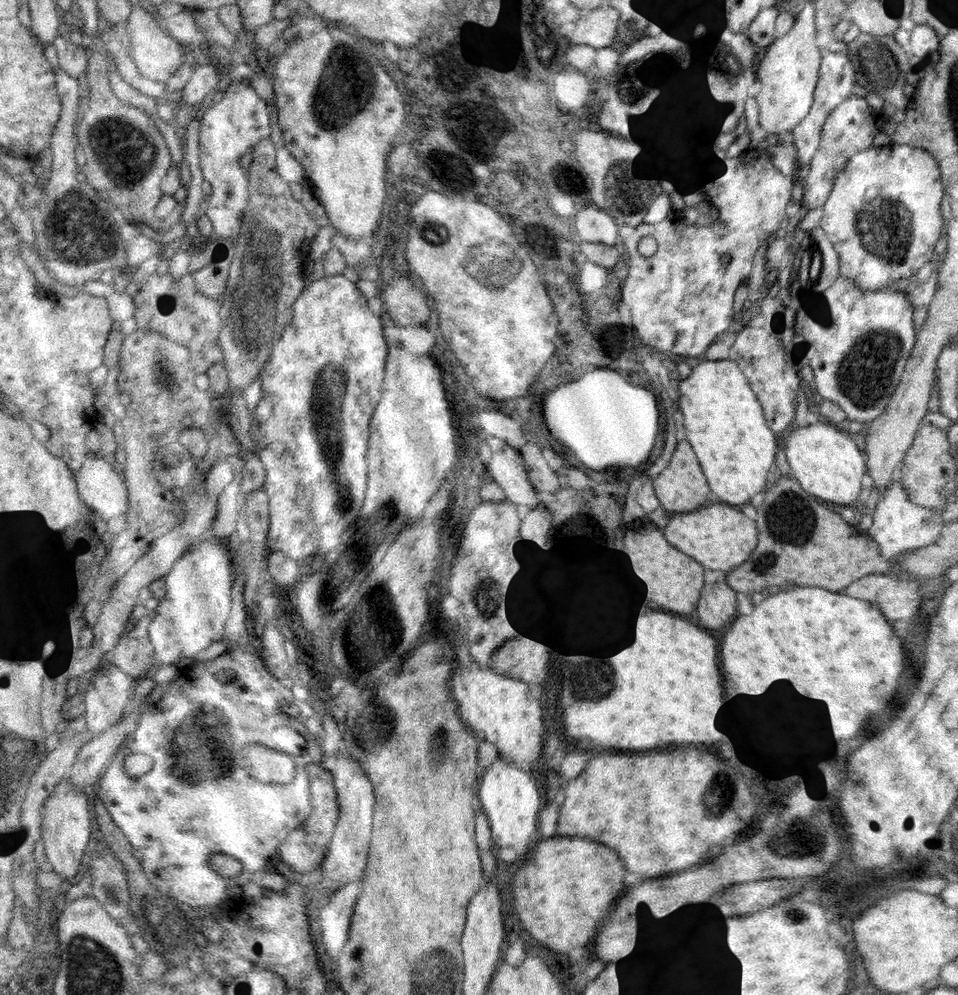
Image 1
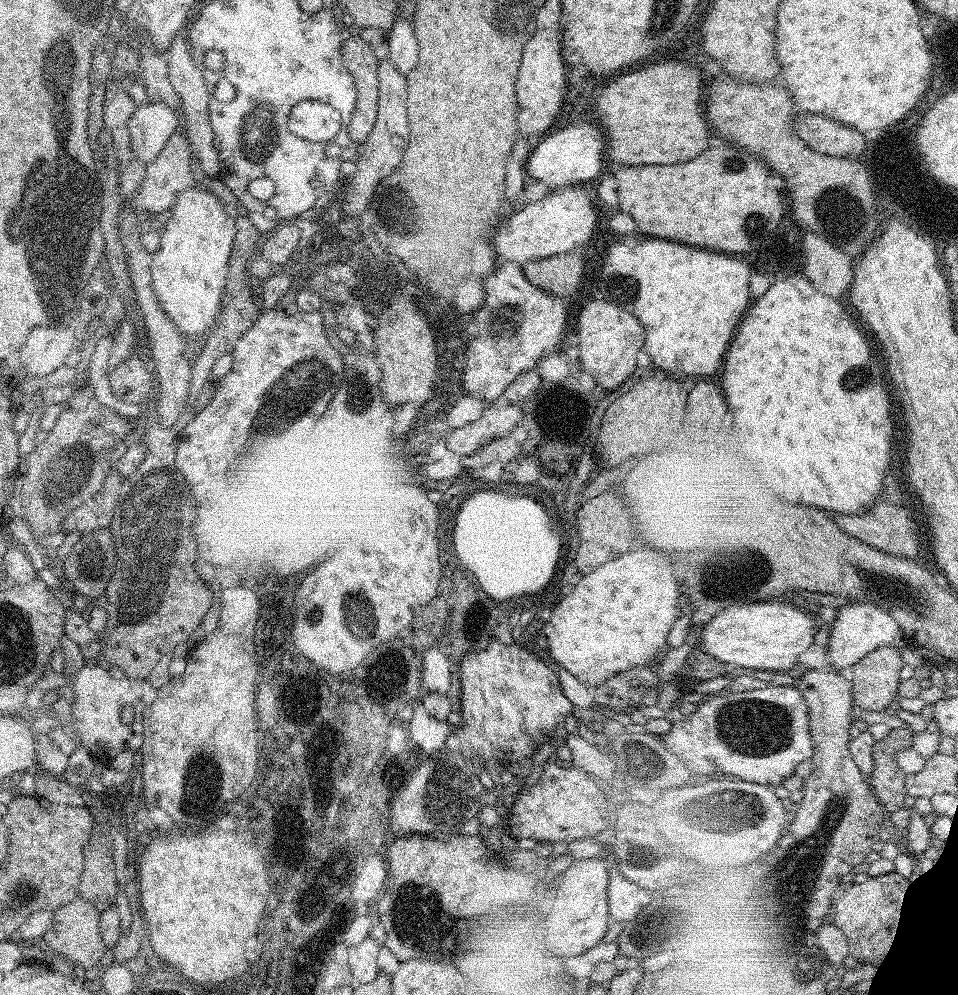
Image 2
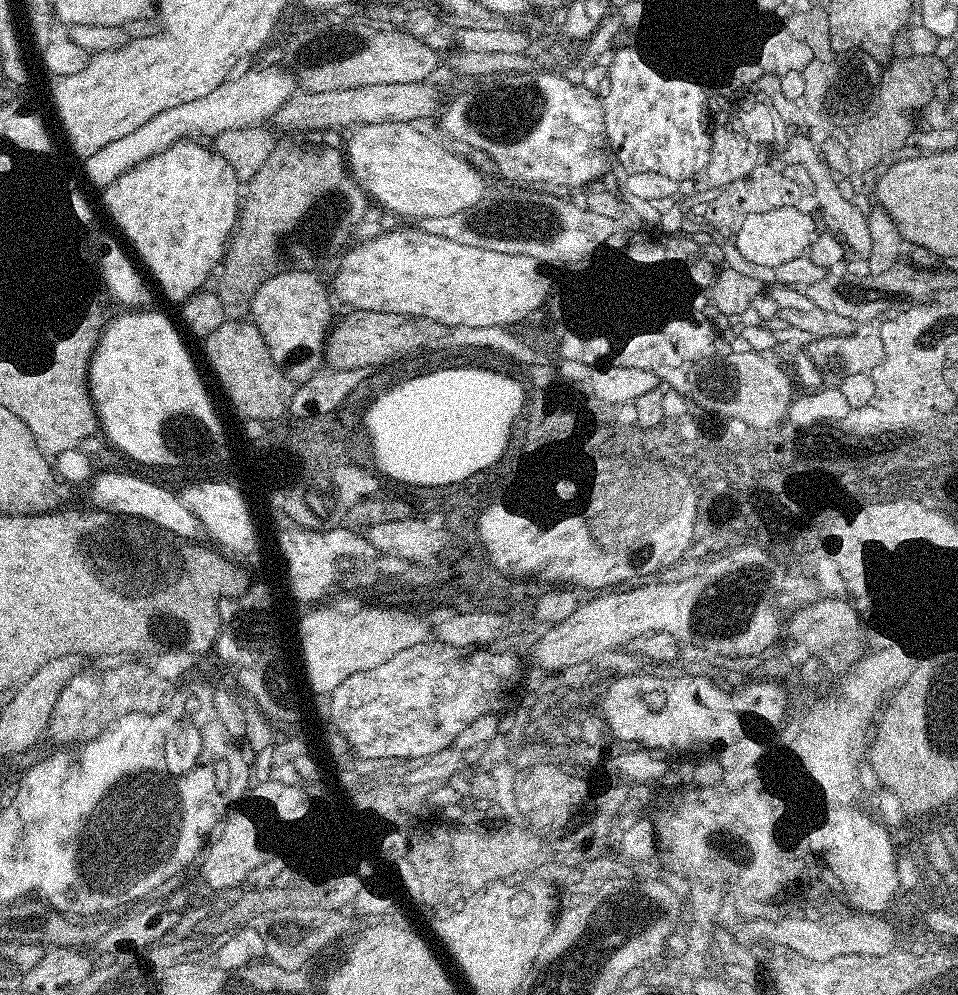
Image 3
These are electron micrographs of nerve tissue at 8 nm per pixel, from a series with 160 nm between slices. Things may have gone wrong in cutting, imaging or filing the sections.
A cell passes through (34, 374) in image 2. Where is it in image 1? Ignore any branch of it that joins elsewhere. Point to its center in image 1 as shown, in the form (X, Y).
(99, 485)

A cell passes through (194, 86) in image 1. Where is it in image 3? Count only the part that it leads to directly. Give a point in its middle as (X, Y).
(745, 760)

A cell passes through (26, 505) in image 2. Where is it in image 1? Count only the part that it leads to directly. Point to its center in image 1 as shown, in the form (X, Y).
(163, 403)

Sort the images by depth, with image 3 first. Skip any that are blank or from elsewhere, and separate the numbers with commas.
3, 1, 2

